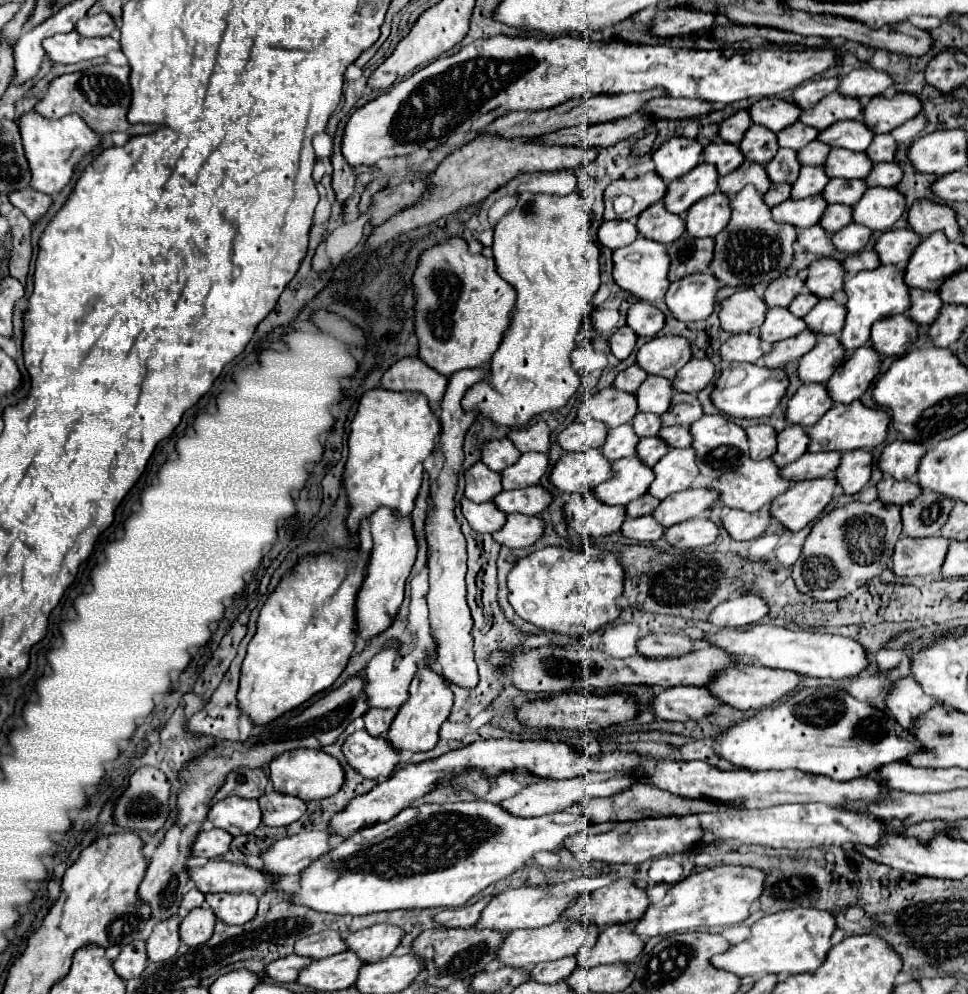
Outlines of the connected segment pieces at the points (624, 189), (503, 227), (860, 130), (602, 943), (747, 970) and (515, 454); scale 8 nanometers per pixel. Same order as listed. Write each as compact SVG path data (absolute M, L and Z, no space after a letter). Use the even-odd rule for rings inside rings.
M647 172L641 178L635 180L625 180L619 178L617 182L609 184L605 190L605 212L603 218L605 220L635 220L645 208L649 208L651 204L659 202L667 192L665 182L659 178L657 172ZM621 194L627 194L633 198L633 206L631 210L617 214L613 208L613 200Z
M519 192L517 204L495 224L493 258L497 262L497 272L515 290L515 312L511 312L511 324L507 326L495 358L491 358L491 376L481 384L475 384L463 398L465 410L477 410L497 424L509 428L525 426L535 414L547 410L559 410L577 392L581 378L571 368L569 352L575 348L575 338L579 326L583 326L594 307L593 294L597 292L599 280L599 260L585 260L585 252L593 246L589 240L589 218L587 202L581 194L533 194Z
M841 120L821 130L817 140L831 144L831 148L847 148L853 152L865 152L873 140L873 132L861 120Z
M615 924L601 930L593 946L583 946L577 952L579 968L595 968L611 962L631 962L643 950L643 940L633 934L633 924Z
M793 908L777 914L763 916L751 924L751 938L731 946L727 952L713 956L711 964L715 968L733 972L735 976L753 976L753 974L805 974L815 972L821 962L827 958L831 948L829 938L835 930L835 918L817 908Z
M507 438L487 440L481 448L481 462L487 464L493 472L501 472L503 468L515 464L519 456L521 452Z

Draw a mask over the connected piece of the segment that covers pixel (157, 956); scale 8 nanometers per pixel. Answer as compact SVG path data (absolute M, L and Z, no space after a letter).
M171 916L169 920L161 920L151 936L147 938L147 954L151 962L165 962L175 956L177 948L181 946L179 938L179 916Z

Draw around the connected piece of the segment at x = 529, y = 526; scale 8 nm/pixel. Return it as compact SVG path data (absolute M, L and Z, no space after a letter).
M509 514L503 528L493 532L493 538L501 546L509 548L525 548L535 544L543 534L545 522L539 516L523 516L523 514Z

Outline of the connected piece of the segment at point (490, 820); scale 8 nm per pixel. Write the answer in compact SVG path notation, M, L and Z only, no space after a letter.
M487 800L419 804L403 810L389 822L363 828L353 838L335 846L333 852L315 860L309 868L305 868L301 876L301 890L293 892L293 902L319 912L353 916L405 908L457 908L489 884L495 884L523 868L537 852L559 852L565 838L585 832L589 822L587 814L571 812L545 814L537 818L509 816L505 808Z

